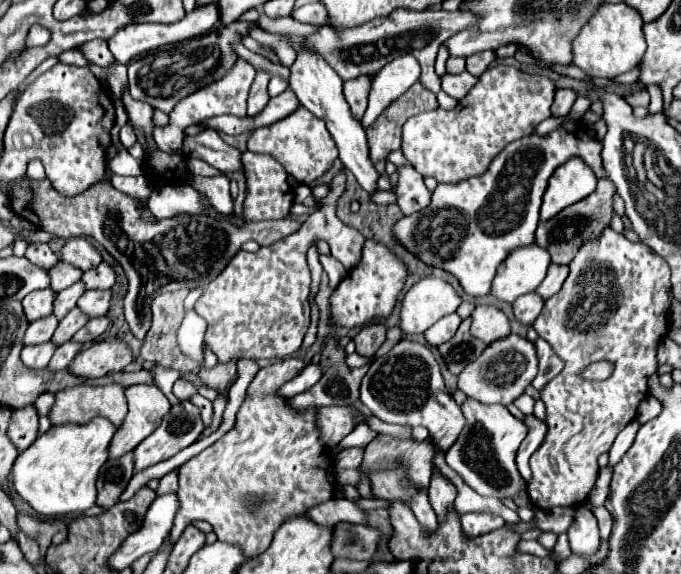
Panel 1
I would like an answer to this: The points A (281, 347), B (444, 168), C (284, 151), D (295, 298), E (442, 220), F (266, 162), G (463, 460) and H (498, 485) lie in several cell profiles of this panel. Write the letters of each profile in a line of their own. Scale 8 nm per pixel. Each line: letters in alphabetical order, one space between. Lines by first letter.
A D
B
C
E
F
G H

